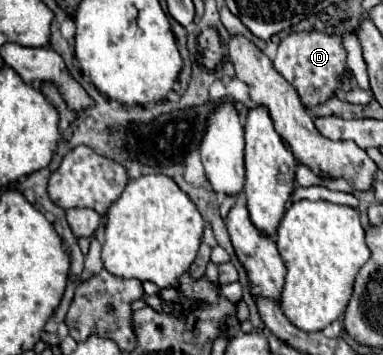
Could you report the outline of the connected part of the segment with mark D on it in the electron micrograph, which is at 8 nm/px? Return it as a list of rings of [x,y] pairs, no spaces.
[[[292,32],[278,44],[278,54],[274,58],[276,70],[298,90],[302,104],[310,110],[320,102],[332,98],[338,90],[350,92],[354,88],[354,76],[348,72],[346,48],[342,44],[342,34],[328,32]]]

